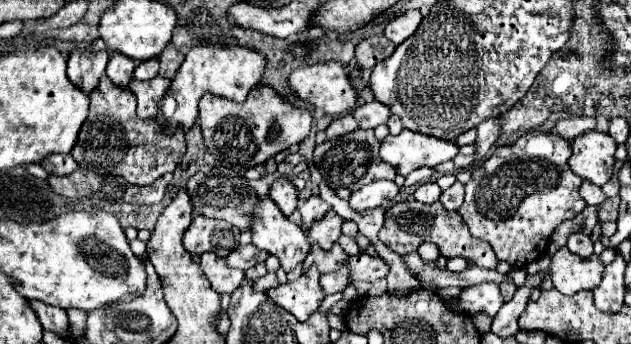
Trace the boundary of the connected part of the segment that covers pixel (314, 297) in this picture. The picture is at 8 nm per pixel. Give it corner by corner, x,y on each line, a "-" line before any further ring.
310,266
310,270
304,272
298,280
294,282
288,280
286,284
278,284
276,288
268,288
264,292
272,302
280,304
280,308
288,310
300,322
304,322
308,320
310,314
318,310
320,302
324,300
318,280
320,280
320,272
314,266

